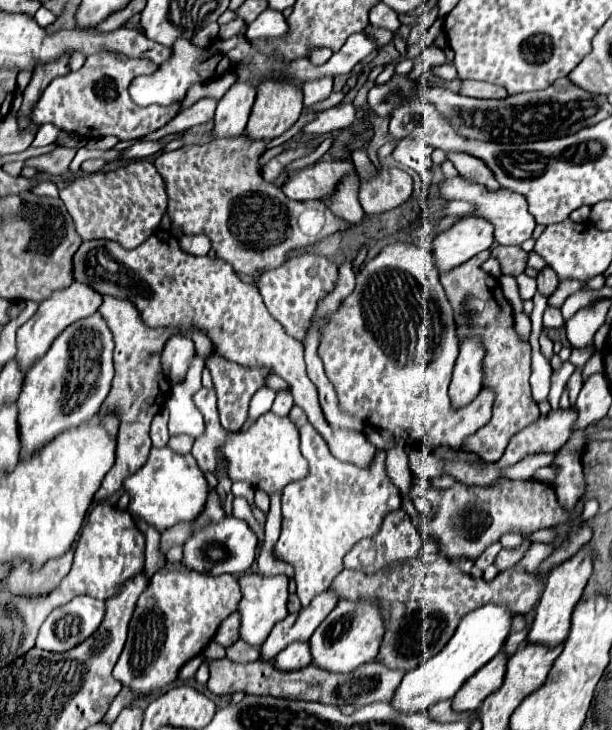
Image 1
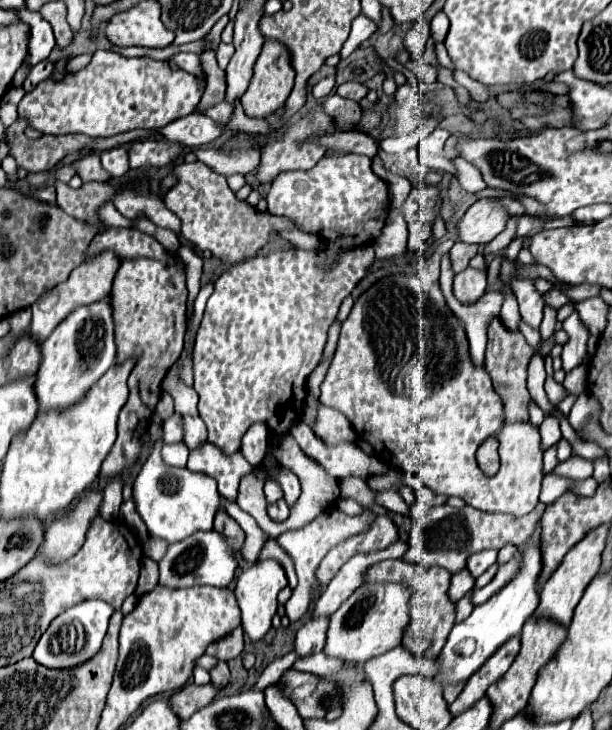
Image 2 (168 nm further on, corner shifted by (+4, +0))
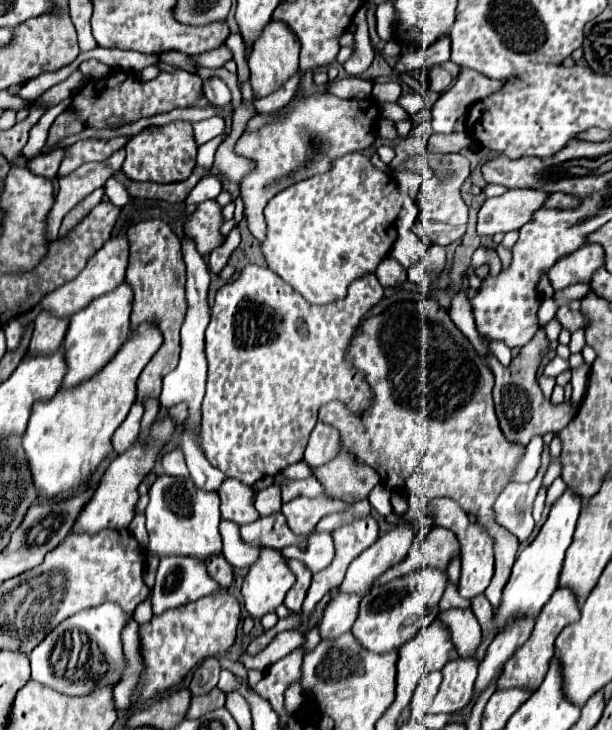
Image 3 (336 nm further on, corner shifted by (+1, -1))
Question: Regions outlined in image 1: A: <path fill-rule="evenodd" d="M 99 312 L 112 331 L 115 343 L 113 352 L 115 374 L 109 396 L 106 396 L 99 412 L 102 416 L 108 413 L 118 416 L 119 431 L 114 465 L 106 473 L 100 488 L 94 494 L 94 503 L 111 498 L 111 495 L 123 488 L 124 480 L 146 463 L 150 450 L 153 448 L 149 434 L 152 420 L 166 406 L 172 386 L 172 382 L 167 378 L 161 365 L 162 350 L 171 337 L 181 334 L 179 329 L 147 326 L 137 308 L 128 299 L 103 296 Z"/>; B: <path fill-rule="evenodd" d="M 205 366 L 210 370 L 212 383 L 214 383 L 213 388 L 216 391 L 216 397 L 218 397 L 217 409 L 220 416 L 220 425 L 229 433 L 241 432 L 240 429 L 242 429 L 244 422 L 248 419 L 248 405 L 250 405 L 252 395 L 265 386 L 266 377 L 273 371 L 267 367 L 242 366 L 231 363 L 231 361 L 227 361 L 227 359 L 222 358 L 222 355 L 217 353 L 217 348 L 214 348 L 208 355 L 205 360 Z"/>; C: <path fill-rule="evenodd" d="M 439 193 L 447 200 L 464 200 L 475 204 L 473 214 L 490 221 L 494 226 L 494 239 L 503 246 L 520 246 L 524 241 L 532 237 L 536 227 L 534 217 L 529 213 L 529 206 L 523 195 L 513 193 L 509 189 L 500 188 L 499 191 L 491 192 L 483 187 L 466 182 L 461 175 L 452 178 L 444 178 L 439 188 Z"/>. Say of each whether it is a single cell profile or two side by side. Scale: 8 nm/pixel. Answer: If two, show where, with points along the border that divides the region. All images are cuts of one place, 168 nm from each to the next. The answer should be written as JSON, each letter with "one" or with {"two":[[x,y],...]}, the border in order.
{"A":"one","B":"one","C":"one"}

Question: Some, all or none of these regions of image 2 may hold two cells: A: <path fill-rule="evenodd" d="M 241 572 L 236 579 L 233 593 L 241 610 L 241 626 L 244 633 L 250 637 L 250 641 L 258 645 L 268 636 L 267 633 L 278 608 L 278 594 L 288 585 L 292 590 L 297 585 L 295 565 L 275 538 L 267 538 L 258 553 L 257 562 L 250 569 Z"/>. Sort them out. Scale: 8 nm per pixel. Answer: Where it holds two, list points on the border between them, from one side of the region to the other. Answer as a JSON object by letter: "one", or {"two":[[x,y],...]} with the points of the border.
{"A":{"two":[[257,561],[265,558],[275,560],[283,568],[288,584]]}}

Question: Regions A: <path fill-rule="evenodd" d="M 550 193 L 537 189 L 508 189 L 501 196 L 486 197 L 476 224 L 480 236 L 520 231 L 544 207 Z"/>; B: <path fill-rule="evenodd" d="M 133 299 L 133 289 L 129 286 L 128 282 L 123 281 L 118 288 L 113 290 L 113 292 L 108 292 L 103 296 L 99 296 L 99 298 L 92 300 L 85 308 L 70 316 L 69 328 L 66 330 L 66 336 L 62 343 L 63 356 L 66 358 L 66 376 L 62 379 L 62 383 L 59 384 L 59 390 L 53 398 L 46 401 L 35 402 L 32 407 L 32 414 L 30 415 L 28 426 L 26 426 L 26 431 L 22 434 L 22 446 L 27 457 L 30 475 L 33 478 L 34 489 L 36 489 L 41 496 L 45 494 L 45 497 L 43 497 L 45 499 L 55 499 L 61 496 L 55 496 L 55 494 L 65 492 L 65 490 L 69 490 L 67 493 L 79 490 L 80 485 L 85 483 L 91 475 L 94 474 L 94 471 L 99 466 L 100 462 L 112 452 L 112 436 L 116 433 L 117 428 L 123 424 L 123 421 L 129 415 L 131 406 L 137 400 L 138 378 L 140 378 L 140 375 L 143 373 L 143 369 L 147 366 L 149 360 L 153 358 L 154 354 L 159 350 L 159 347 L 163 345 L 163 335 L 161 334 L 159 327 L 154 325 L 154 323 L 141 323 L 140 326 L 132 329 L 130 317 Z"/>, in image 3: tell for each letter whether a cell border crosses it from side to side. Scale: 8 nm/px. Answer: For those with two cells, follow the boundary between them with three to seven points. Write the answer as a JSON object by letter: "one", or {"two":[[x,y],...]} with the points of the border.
{"A":"one","B":{"two":[[132,329],[117,352],[97,373],[70,388],[59,389]]}}

